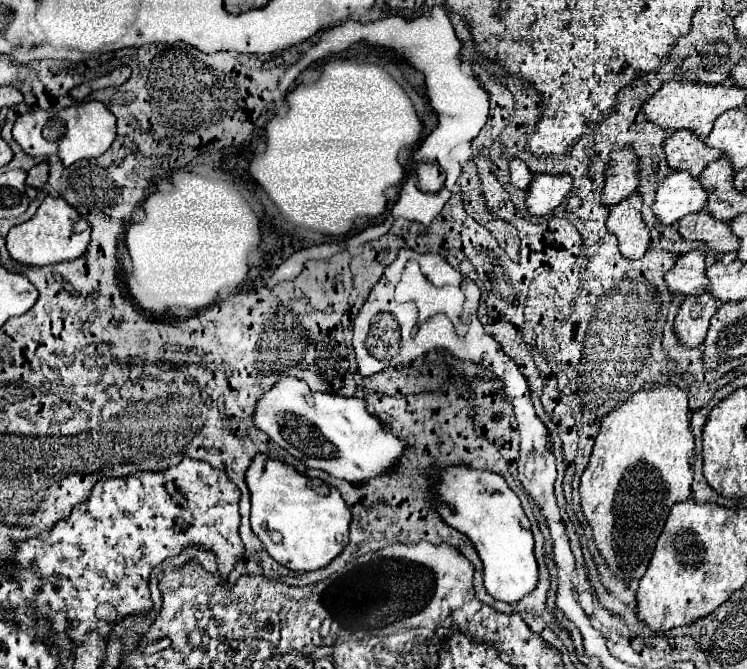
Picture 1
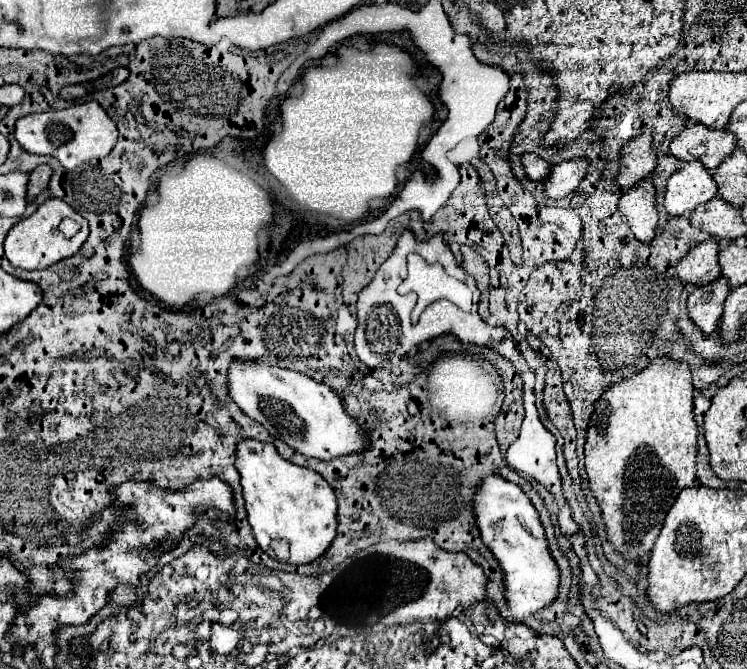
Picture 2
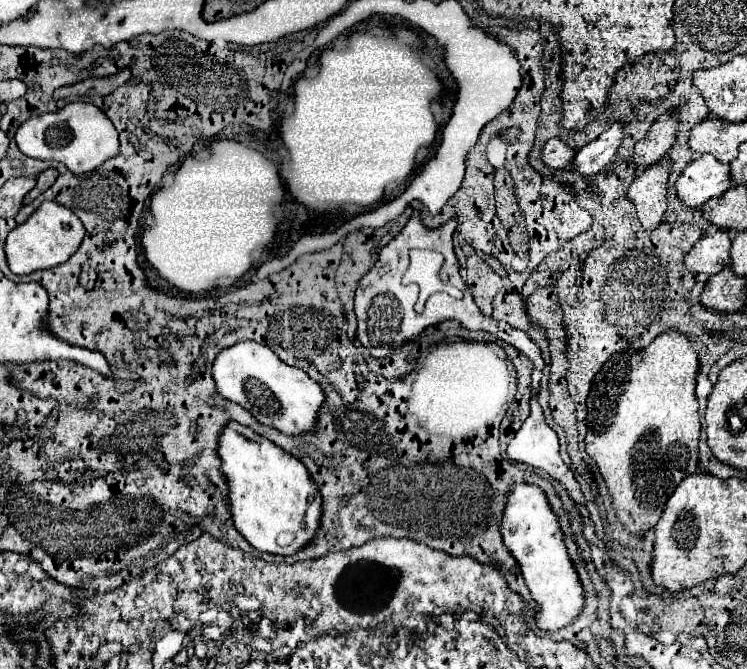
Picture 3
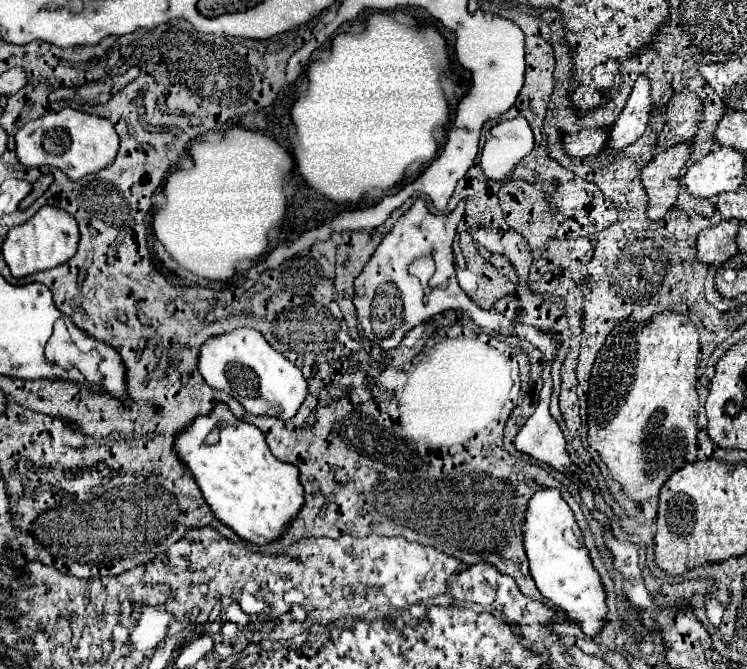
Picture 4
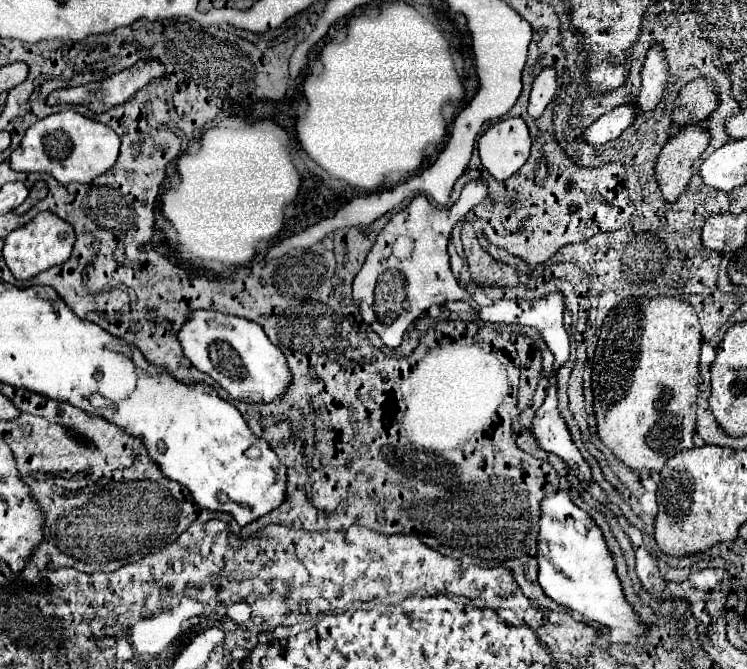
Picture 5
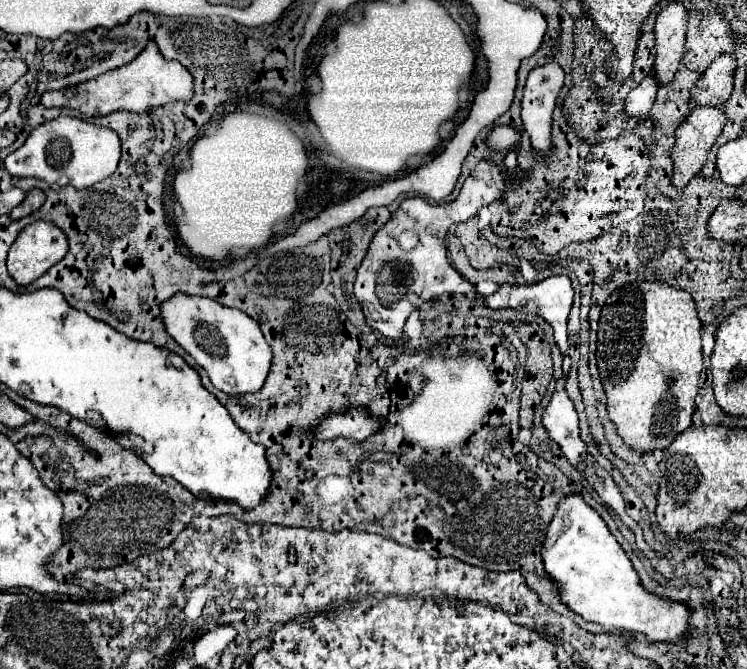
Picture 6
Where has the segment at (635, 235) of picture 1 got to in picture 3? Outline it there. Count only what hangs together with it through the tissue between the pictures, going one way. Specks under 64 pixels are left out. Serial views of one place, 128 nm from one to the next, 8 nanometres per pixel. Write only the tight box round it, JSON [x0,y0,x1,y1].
[628,160,670,230]

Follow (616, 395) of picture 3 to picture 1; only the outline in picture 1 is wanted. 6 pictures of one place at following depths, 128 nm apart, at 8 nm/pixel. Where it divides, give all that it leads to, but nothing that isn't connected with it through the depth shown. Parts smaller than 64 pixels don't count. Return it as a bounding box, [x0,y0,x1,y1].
[580,386,694,586]

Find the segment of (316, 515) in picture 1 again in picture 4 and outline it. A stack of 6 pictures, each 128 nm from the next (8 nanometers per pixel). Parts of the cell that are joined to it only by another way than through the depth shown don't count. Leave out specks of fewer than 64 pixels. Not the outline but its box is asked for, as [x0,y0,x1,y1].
[174,404,304,546]

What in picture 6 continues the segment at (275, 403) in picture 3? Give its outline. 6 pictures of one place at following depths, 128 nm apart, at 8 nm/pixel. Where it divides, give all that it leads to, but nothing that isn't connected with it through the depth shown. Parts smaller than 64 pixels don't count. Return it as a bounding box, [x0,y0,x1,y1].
[162,294,272,394]

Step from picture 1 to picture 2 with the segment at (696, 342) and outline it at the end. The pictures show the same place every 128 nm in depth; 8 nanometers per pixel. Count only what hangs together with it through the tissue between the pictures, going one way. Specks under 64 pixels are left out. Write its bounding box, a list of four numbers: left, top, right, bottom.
[688,278,730,334]

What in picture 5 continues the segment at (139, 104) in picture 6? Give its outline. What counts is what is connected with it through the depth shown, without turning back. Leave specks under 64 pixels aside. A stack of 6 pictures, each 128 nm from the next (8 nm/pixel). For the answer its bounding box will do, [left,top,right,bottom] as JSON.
[46,60,164,112]

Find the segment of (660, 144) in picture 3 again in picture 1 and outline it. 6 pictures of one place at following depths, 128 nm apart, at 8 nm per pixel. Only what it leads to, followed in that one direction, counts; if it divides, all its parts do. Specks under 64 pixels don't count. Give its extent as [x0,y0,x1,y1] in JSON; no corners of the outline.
[602,148,638,206]

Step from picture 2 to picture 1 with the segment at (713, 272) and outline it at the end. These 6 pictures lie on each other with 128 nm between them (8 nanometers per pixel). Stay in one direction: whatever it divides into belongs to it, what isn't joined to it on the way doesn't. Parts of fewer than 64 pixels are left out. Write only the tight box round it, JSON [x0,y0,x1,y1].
[664,250,708,296]

